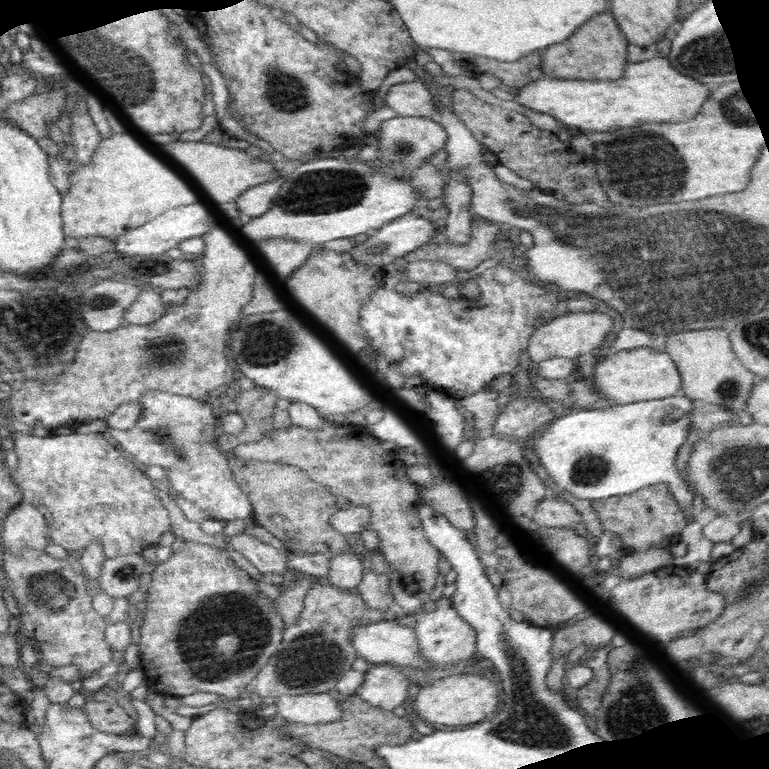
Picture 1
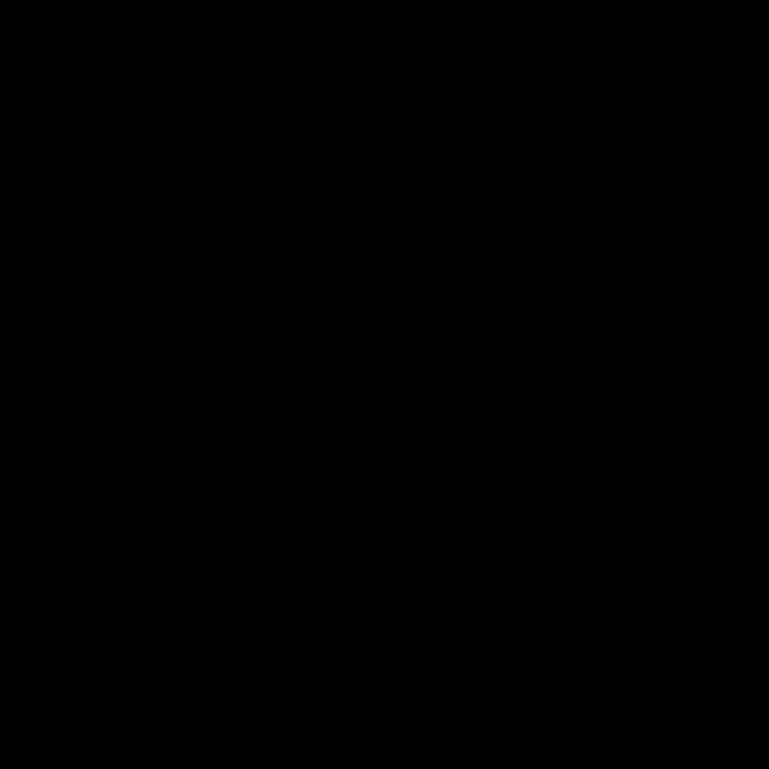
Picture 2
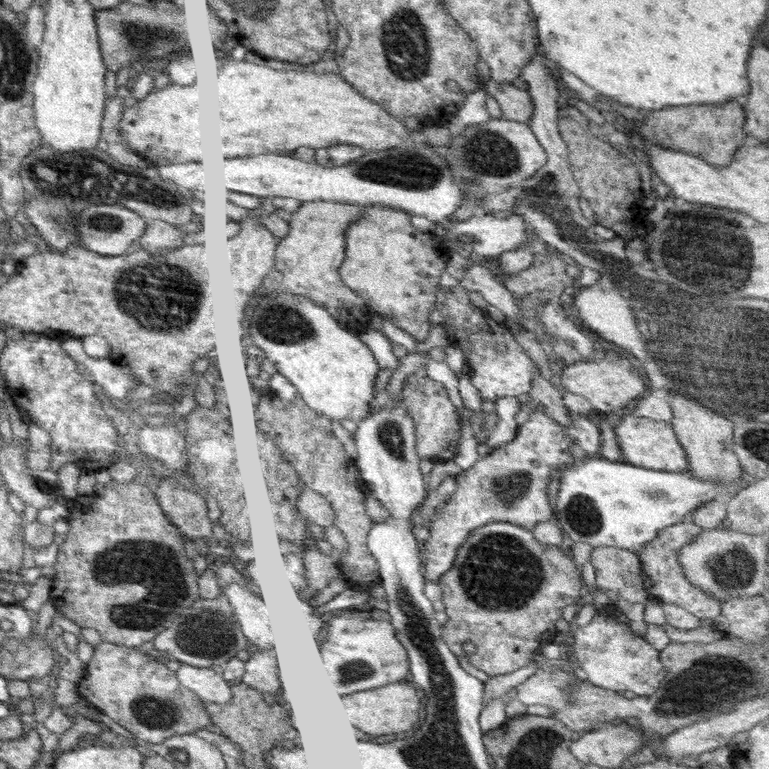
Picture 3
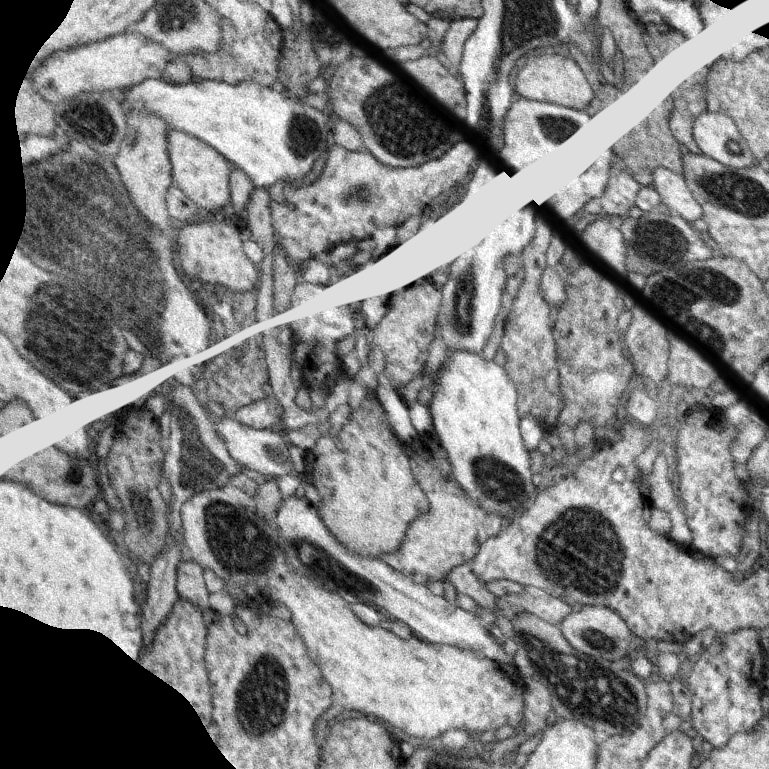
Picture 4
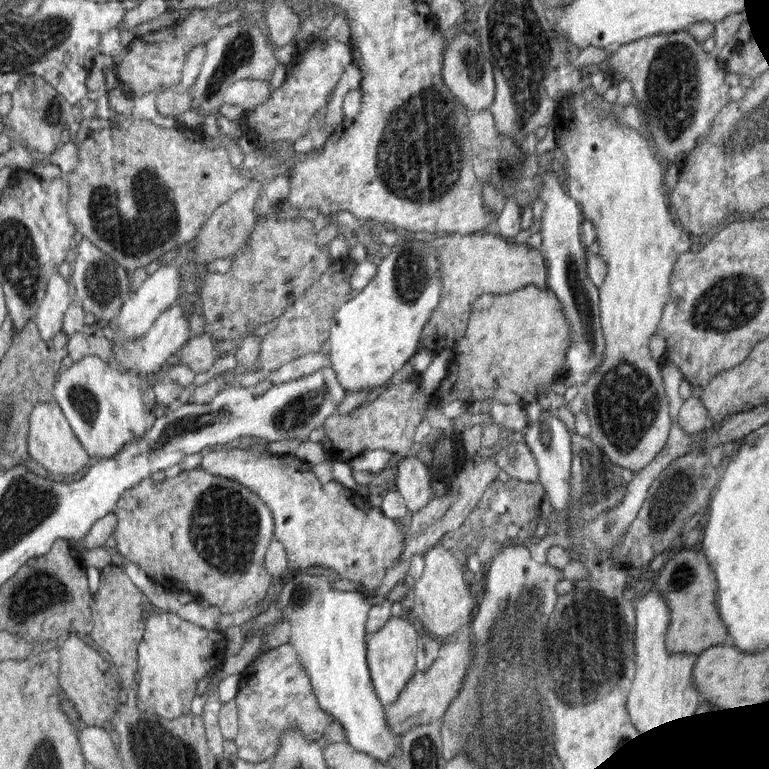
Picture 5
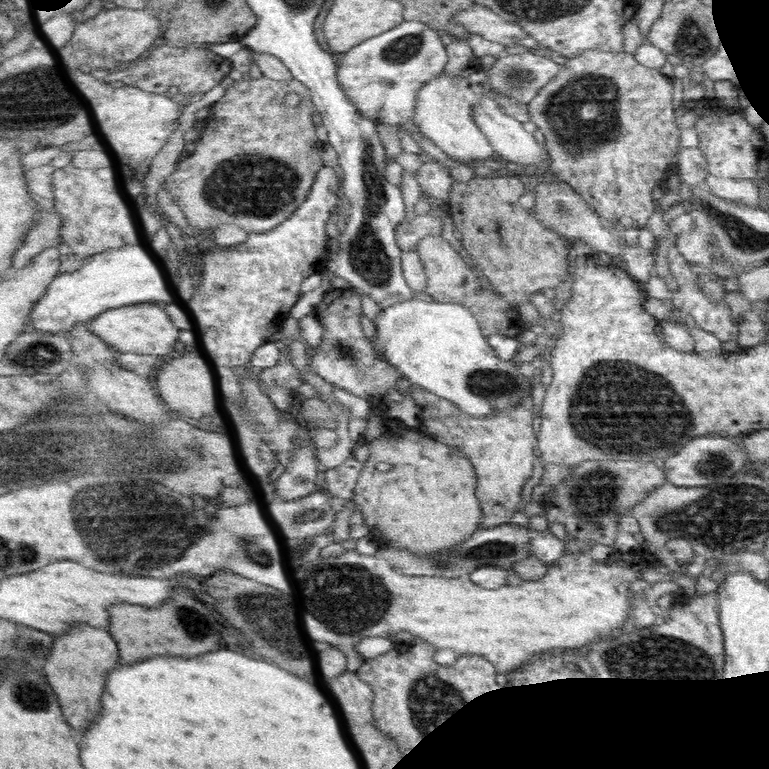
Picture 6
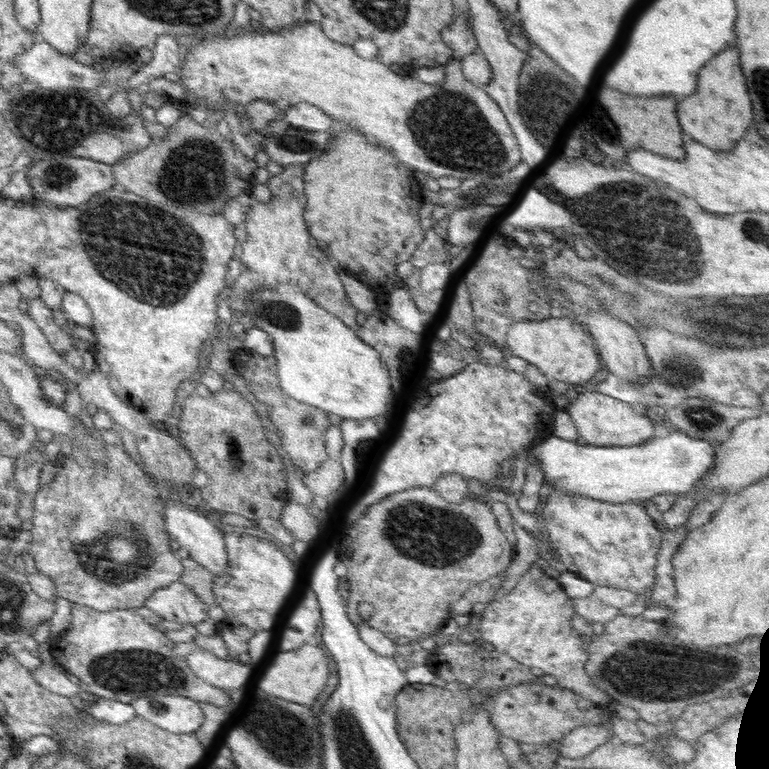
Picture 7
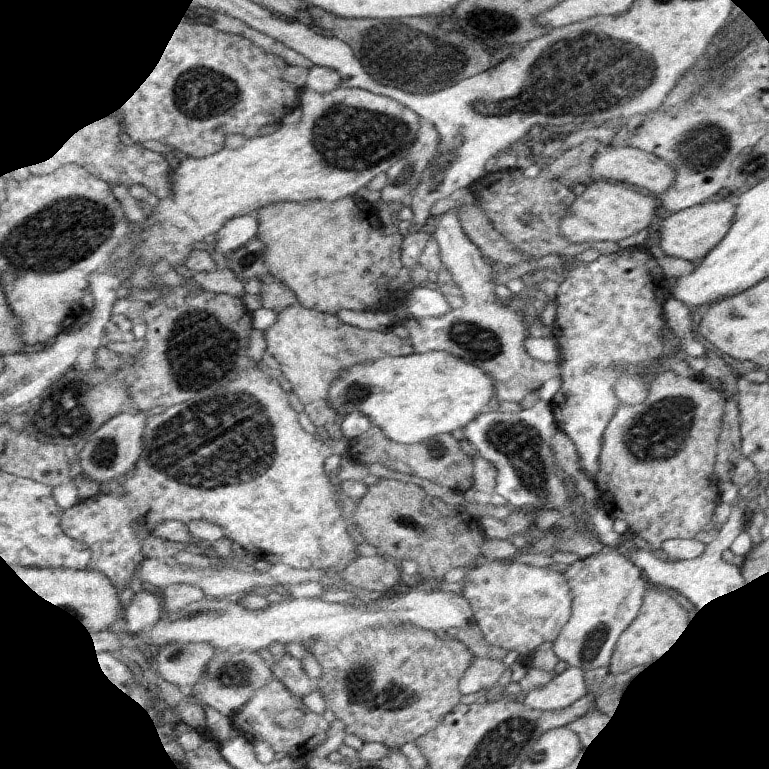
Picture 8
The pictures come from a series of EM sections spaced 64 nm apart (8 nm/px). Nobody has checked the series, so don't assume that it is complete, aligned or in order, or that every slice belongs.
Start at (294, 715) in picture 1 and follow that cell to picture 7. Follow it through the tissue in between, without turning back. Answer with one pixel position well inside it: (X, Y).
(224, 674)

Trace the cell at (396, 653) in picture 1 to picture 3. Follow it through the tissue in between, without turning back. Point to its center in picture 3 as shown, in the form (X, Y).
(261, 622)

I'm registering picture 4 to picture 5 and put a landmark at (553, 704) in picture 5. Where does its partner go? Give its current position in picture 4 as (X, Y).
(51, 273)

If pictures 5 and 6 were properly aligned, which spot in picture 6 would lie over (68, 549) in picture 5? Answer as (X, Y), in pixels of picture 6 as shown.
(251, 25)

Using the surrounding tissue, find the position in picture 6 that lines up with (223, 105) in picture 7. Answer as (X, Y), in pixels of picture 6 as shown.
(576, 569)

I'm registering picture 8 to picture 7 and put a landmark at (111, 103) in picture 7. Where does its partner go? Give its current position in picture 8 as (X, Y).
(96, 358)

